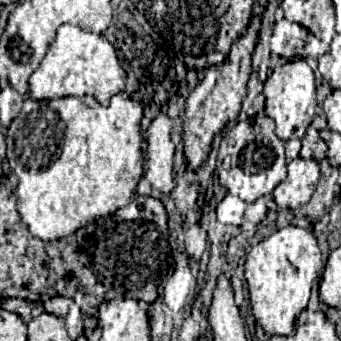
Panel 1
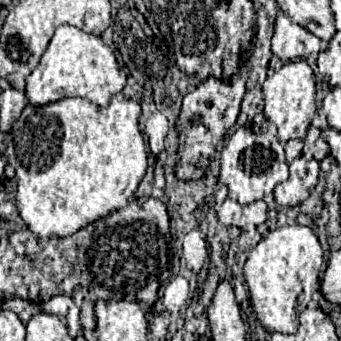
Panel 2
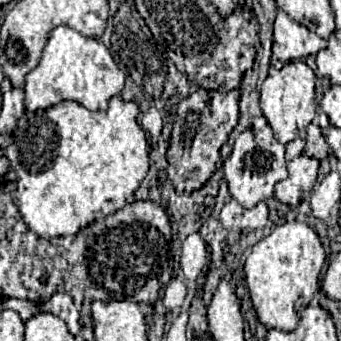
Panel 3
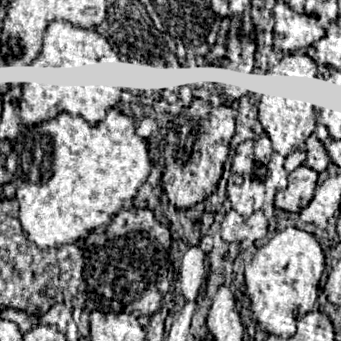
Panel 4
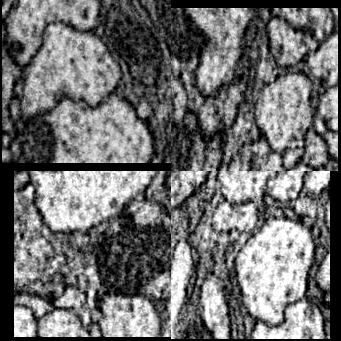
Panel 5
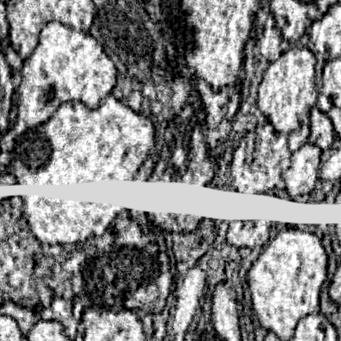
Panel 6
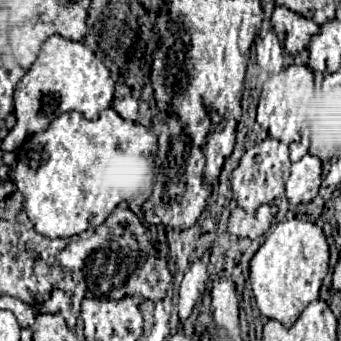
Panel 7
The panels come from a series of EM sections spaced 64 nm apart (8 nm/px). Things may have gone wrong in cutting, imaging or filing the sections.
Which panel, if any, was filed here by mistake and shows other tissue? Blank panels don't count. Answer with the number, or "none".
none

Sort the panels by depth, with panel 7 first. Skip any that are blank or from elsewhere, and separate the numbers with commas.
7, 6, 5, 4, 3, 2, 1

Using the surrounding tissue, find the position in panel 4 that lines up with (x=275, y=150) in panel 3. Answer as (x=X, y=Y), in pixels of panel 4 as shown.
(x=274, y=160)

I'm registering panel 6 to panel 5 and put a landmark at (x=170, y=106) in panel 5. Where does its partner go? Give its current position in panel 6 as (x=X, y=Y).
(x=168, y=103)

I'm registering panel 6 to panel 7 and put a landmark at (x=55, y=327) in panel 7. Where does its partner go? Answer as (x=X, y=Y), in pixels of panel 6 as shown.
(x=55, y=334)

